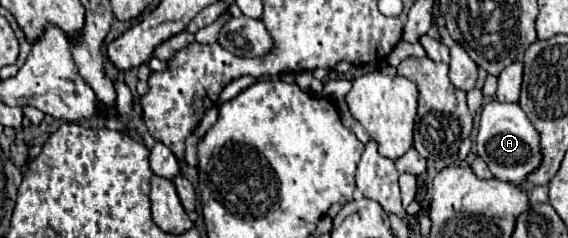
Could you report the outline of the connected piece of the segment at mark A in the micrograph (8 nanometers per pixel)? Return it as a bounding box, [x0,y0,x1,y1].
[476,99,542,185]

